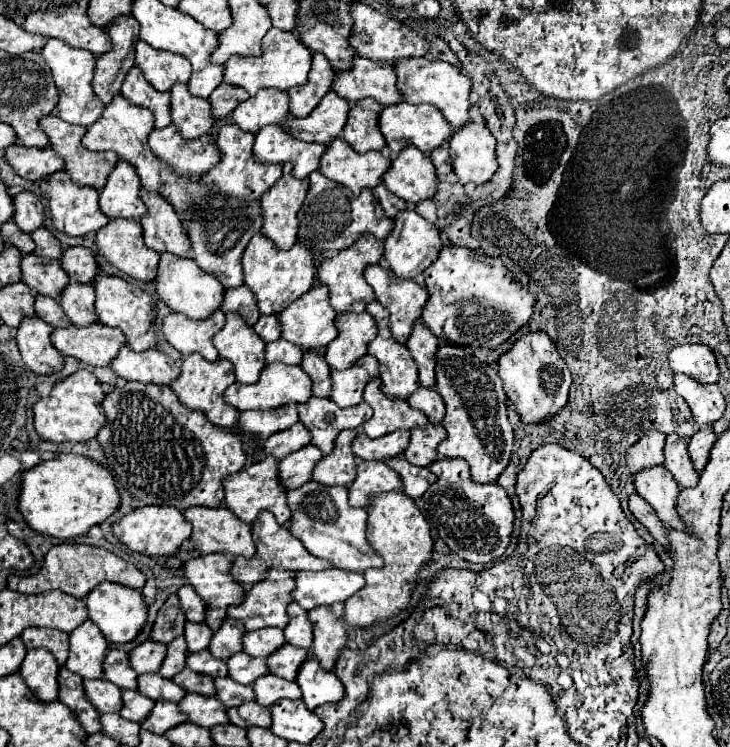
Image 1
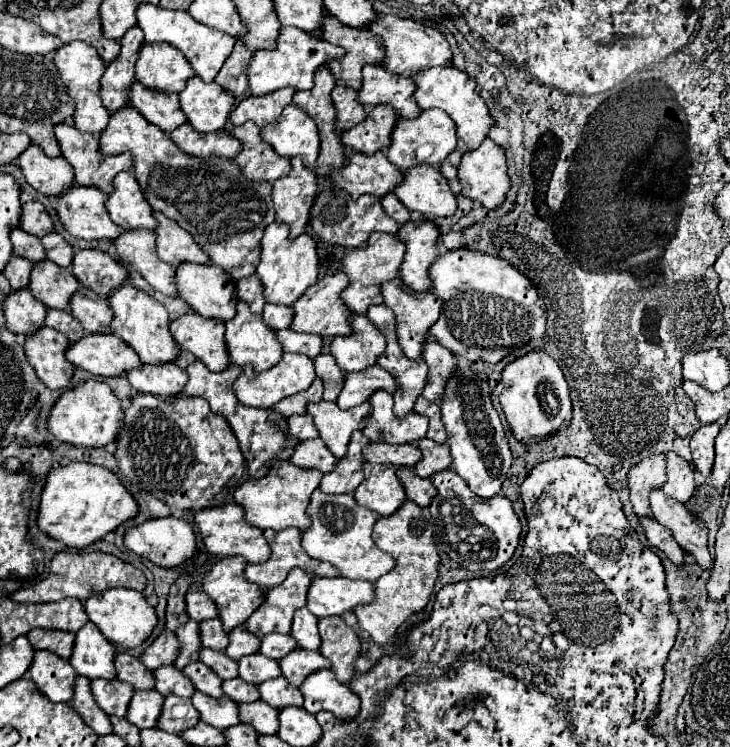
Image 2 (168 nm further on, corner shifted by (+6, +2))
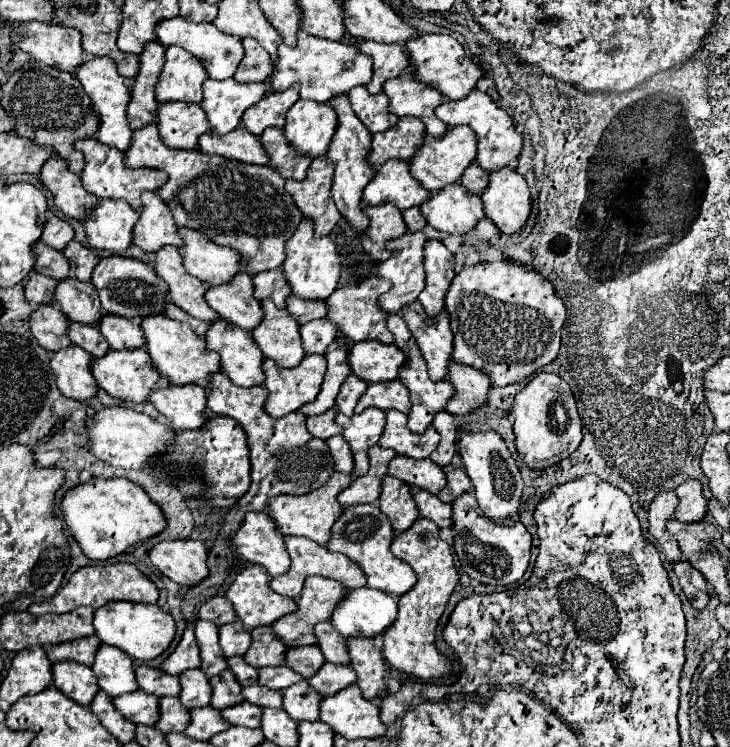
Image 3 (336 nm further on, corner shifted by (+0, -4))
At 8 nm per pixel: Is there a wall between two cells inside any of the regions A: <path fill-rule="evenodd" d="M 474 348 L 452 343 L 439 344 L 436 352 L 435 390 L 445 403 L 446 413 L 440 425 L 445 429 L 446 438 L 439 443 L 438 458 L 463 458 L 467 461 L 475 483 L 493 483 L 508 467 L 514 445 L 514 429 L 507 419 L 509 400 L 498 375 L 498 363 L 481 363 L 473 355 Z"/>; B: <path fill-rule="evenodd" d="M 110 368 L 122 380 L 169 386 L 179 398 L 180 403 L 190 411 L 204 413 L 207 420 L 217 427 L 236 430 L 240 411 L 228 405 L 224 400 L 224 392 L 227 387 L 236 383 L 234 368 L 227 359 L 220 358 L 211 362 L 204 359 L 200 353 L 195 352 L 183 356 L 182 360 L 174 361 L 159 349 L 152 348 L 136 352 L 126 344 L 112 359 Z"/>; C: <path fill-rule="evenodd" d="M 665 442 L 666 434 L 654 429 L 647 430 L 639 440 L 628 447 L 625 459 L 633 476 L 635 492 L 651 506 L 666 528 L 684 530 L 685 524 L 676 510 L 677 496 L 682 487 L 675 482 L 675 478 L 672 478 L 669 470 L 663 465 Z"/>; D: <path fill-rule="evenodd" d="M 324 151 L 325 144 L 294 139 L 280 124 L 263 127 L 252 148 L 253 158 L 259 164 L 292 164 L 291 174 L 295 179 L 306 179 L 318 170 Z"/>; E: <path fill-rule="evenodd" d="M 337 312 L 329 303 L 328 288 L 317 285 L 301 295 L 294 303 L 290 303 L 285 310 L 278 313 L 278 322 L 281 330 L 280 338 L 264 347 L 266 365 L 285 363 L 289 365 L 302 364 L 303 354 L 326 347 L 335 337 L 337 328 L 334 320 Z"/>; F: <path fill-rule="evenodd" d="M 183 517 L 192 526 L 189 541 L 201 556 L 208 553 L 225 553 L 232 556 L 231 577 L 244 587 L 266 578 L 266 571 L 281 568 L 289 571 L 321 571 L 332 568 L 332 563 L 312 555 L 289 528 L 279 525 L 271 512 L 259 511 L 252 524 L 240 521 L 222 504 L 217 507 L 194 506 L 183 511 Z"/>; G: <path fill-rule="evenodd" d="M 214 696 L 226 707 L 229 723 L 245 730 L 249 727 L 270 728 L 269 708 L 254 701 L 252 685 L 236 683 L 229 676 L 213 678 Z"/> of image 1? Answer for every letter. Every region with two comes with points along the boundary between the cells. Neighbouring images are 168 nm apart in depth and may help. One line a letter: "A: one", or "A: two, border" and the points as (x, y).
A: one
B: two, border (182, 360), (180, 372), (169, 385)
C: two, border (662, 464), (645, 466), (632, 474)
D: one
E: two, border (279, 338), (285, 338), (306, 350)
F: two, border (252, 524), (251, 537), (255, 545), (255, 552), (250, 557), (238, 555), (232, 558)
G: two, border (253, 700), (247, 700), (226, 708)

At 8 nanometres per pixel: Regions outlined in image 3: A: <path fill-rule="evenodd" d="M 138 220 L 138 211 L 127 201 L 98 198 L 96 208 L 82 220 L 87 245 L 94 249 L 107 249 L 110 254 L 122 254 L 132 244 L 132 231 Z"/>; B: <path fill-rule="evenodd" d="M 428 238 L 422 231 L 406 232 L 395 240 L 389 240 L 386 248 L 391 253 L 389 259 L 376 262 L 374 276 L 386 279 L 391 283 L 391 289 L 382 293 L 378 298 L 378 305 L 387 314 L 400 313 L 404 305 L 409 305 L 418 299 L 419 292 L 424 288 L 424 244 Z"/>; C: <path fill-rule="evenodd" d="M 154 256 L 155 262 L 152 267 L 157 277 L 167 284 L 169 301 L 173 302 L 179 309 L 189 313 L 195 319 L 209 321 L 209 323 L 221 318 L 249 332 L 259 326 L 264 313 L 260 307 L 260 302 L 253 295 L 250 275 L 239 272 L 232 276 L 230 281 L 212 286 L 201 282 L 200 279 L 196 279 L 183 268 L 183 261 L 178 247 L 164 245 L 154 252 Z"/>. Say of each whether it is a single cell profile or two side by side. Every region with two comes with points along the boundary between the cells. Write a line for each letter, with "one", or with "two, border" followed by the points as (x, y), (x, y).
A: one
B: one
C: two, border (208, 285), (202, 296), (206, 304), (218, 317)

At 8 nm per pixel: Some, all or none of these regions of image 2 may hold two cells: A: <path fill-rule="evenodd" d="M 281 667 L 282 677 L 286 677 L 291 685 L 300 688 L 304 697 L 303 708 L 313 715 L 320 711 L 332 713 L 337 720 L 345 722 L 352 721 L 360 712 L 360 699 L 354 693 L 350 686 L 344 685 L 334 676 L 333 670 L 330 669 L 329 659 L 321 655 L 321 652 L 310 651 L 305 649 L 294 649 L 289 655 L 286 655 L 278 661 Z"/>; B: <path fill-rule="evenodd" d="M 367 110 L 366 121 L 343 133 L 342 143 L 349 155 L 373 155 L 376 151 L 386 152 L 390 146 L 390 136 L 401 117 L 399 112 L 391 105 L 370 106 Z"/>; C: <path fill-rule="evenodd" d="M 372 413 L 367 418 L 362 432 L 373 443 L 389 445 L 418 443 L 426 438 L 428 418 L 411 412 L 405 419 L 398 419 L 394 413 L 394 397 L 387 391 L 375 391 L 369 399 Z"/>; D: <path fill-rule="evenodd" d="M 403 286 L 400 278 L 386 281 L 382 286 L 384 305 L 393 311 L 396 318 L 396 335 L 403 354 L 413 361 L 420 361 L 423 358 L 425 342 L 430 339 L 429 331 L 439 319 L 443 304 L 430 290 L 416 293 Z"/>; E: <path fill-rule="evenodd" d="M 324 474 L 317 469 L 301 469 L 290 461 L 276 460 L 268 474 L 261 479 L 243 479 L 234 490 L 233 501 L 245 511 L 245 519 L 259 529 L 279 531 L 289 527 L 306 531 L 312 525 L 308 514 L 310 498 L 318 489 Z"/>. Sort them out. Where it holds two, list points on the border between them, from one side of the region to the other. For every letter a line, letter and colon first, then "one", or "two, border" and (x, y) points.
A: two, border (329, 668), (321, 668), (312, 672), (300, 687)
B: one
C: one
D: one
E: one

